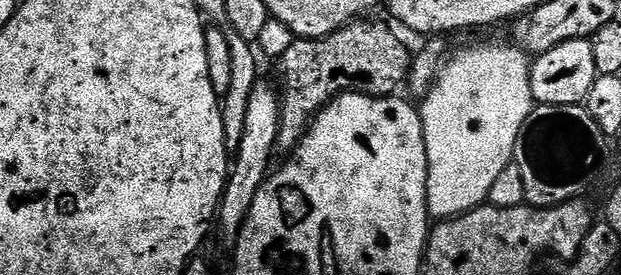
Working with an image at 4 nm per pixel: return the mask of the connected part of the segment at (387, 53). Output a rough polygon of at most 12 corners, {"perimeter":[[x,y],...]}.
{"perimeter":[[361,17],[280,59],[277,148],[337,95],[397,94],[413,52]]}

